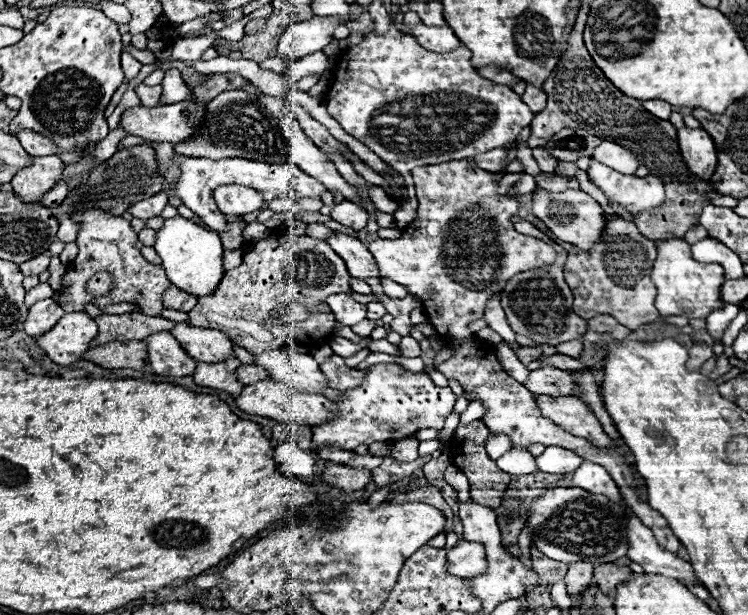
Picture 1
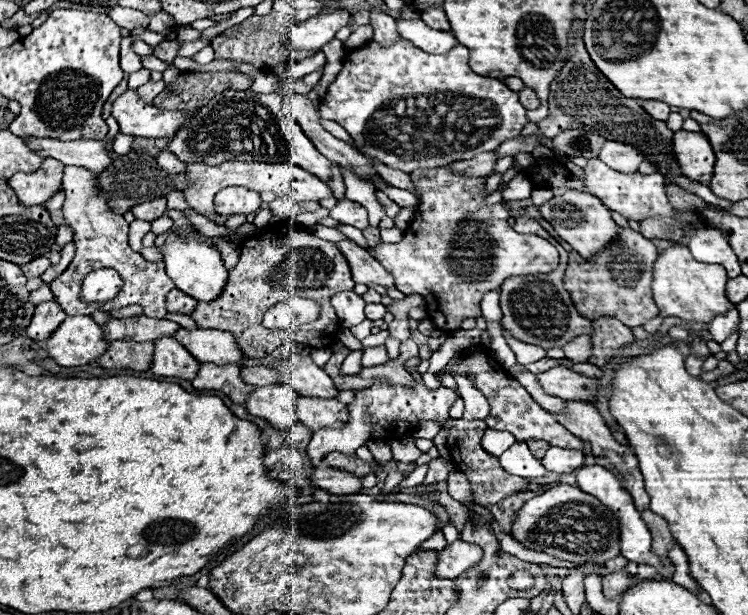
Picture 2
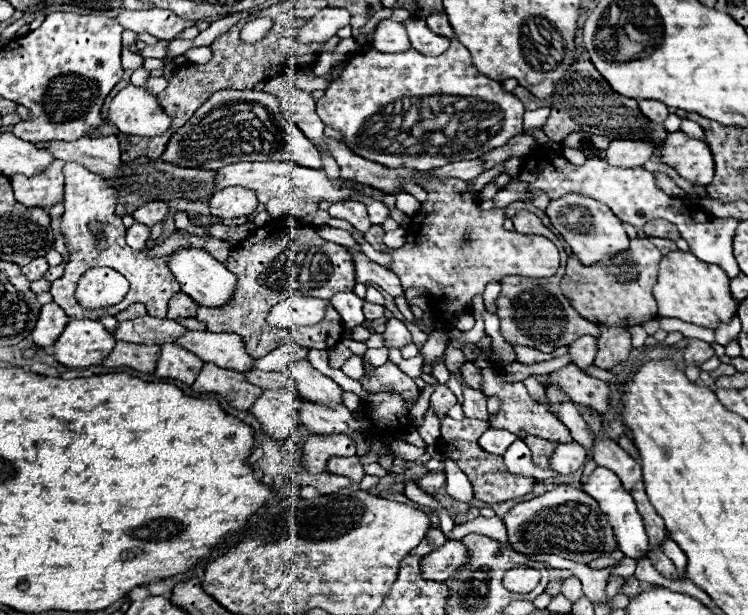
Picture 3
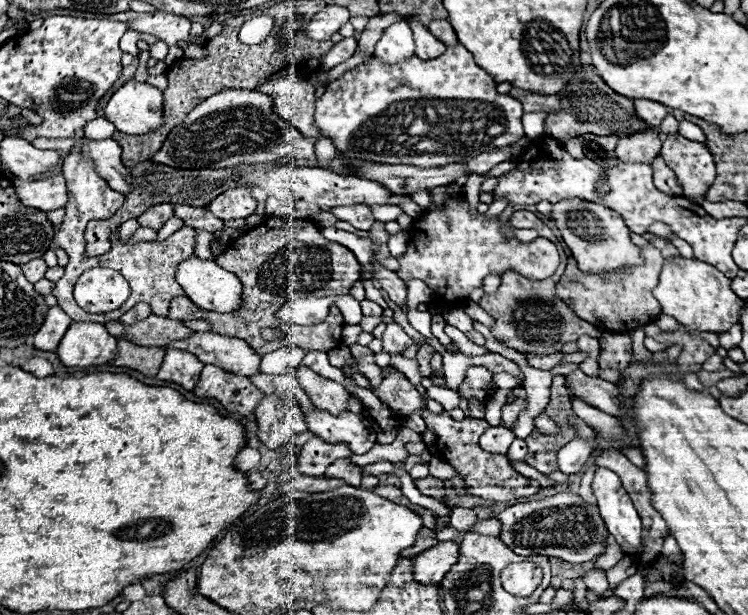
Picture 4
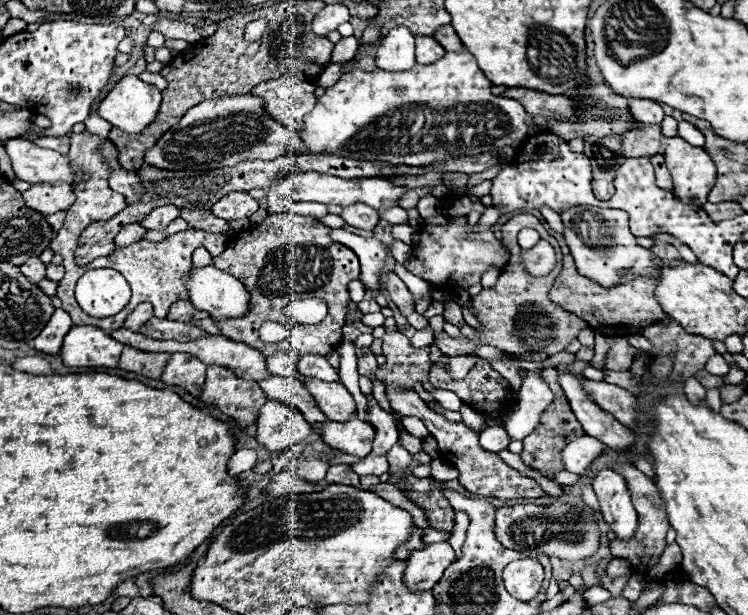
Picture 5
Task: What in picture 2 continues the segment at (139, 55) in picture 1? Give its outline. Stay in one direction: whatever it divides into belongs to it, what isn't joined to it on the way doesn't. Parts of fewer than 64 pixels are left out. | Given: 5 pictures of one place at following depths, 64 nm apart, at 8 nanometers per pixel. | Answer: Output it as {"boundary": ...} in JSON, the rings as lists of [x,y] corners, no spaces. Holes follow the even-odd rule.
{"boundary":[[[140,56],[140,60],[142,60],[144,68],[148,68],[148,70],[158,70],[158,72],[164,72],[164,70],[170,66],[170,64],[166,64],[166,62],[158,60],[156,56]]]}

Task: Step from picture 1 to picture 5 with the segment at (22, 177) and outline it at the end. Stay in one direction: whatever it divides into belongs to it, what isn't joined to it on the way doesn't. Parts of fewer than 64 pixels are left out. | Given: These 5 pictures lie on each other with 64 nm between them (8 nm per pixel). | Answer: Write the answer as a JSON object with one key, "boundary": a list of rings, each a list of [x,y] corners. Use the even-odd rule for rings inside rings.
{"boundary":[[[40,182],[22,192],[22,200],[24,204],[28,204],[28,208],[50,216],[54,212],[68,210],[74,204],[76,196],[68,182]]]}

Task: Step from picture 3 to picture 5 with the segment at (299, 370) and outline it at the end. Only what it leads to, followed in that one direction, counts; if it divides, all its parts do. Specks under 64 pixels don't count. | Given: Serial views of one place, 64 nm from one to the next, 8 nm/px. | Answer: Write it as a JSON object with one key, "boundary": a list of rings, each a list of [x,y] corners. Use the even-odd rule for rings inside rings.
{"boundary":[[[304,376],[304,378],[306,378],[304,386],[312,392],[316,404],[330,420],[344,422],[352,418],[352,414],[356,412],[354,398],[340,382],[324,382],[312,376]]]}

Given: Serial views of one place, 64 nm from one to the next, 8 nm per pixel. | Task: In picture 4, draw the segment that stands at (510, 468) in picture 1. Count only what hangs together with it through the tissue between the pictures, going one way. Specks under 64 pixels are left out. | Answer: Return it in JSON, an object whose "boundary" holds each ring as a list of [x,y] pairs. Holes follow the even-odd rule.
{"boundary":[[[516,438],[516,440],[512,442],[512,446],[508,448],[506,456],[508,456],[508,460],[510,460],[510,462],[522,462],[522,464],[524,464],[526,452],[528,452],[526,442],[524,442],[524,440],[520,440],[520,438]]]}

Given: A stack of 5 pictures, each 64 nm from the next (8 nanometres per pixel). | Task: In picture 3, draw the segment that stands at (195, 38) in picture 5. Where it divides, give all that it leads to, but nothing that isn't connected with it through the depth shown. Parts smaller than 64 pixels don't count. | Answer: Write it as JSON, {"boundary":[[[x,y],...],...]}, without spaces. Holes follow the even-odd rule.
{"boundary":[[[152,8],[152,10],[120,10],[116,16],[118,24],[126,30],[132,30],[136,34],[152,34],[160,40],[174,40],[176,34],[180,34],[184,28],[190,28],[194,22],[184,22],[178,16],[172,16],[168,10]]]}

